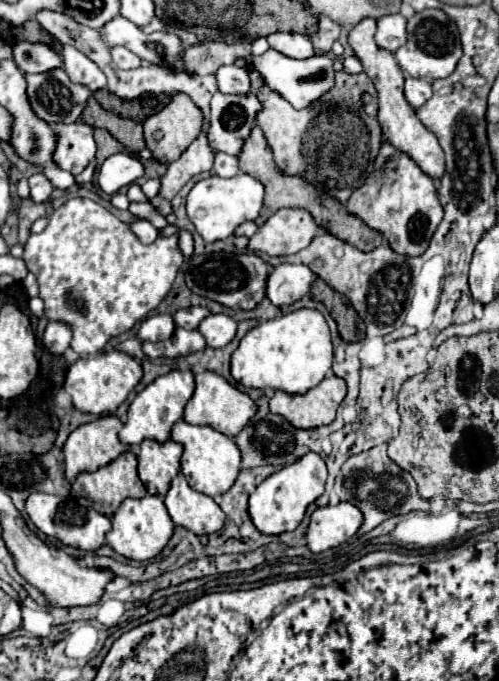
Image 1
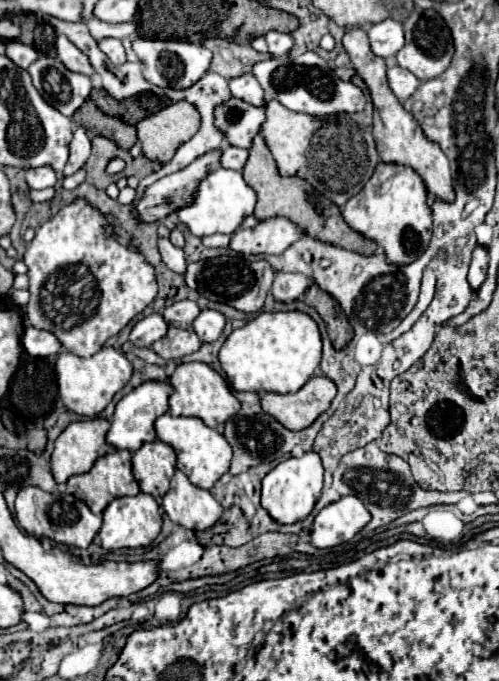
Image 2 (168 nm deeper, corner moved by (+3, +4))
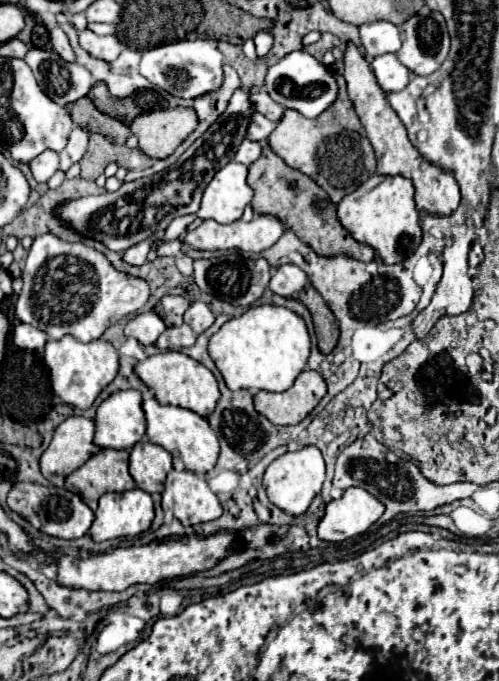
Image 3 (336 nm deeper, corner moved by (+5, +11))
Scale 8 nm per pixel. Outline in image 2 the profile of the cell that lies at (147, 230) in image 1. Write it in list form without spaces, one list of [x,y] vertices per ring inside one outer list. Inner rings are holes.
[[[158,239],[158,247],[160,247],[160,255],[162,255],[162,261],[168,269],[172,269],[174,273],[180,273],[184,275],[186,273],[186,259],[184,259],[184,251],[174,247],[170,243],[170,239]]]

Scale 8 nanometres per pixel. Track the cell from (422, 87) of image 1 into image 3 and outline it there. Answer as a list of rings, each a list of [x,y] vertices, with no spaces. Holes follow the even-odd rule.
[[[384,54],[372,60],[372,70],[384,92],[398,92],[410,82],[410,70],[400,64],[396,54]]]

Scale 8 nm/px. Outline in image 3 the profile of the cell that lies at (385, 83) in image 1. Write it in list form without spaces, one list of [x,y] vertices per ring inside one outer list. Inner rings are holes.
[[[348,42],[344,50],[344,78],[348,84],[350,100],[356,106],[356,112],[364,124],[364,130],[370,138],[370,144],[374,146],[376,160],[378,160],[378,174],[402,174],[414,182],[416,188],[416,206],[418,210],[426,210],[432,214],[452,214],[460,204],[460,186],[456,184],[456,178],[446,168],[440,168],[438,164],[432,164],[420,156],[418,148],[408,140],[408,132],[402,124],[402,120],[396,116],[392,106],[386,100],[386,92],[376,84],[376,76],[372,72],[370,60],[364,56],[358,44]]]

